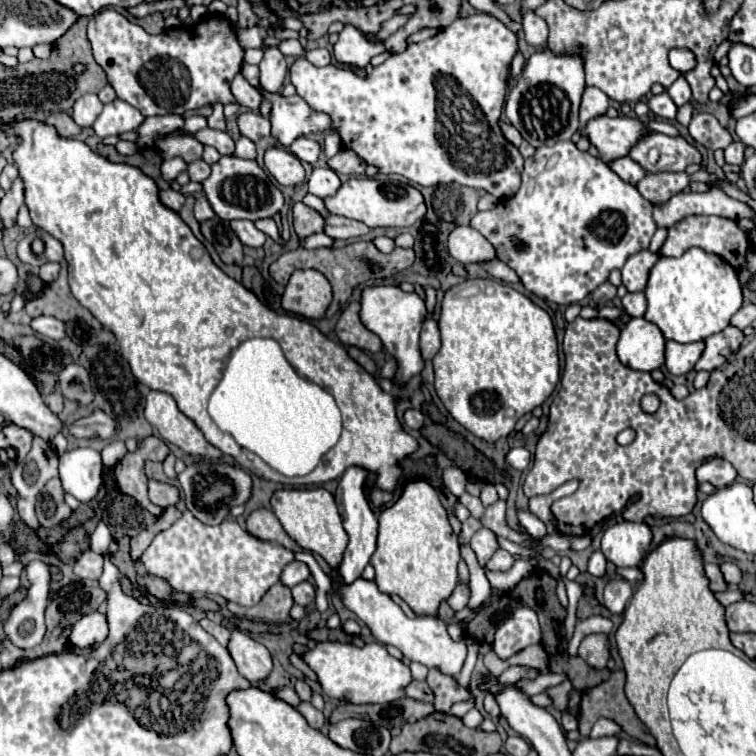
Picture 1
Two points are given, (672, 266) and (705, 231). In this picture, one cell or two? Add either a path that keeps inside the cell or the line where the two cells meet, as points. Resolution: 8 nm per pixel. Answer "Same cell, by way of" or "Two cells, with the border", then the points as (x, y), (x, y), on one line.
Two cells, with the border (659, 256), (681, 257), (688, 249), (699, 247), (706, 251), (706, 253), (719, 255), (724, 261), (727, 261), (736, 270), (739, 282), (744, 287)

